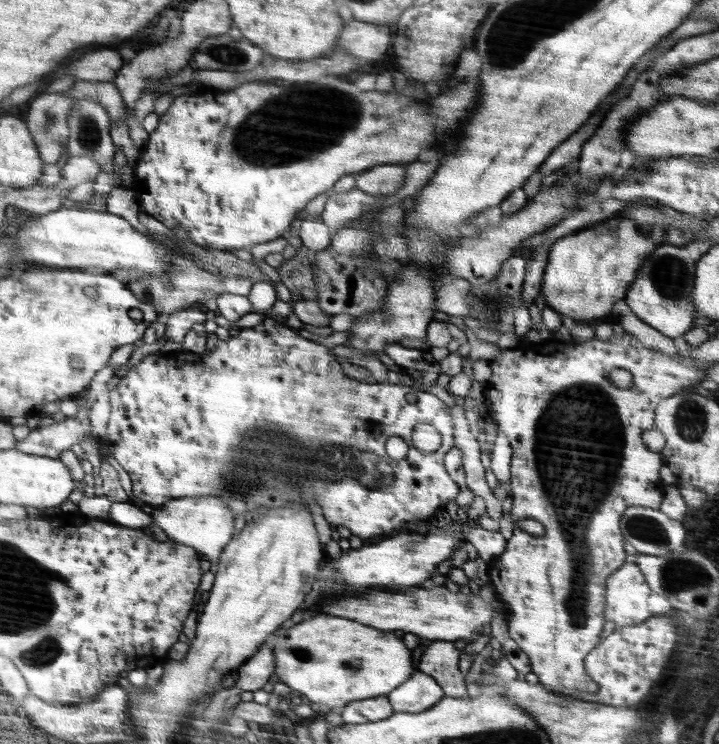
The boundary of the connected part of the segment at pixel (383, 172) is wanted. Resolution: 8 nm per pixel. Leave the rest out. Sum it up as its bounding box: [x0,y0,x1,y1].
[356,163,406,198]

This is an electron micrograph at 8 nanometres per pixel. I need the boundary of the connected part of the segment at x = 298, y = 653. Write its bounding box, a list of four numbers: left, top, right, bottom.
[274,614,416,710]

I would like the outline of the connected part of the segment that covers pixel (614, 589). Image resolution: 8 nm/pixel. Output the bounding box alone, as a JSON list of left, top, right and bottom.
[606,563,652,628]

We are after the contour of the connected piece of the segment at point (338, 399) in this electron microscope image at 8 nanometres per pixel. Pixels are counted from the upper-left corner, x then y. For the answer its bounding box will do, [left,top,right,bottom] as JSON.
[101,315,458,540]

